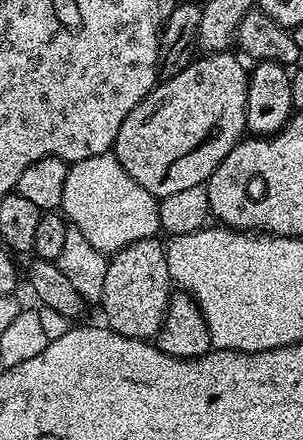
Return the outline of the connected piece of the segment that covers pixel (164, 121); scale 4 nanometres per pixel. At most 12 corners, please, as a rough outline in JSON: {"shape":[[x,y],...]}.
{"shape":[[191,60],[112,150],[156,198],[209,181],[246,133],[247,66]]}

